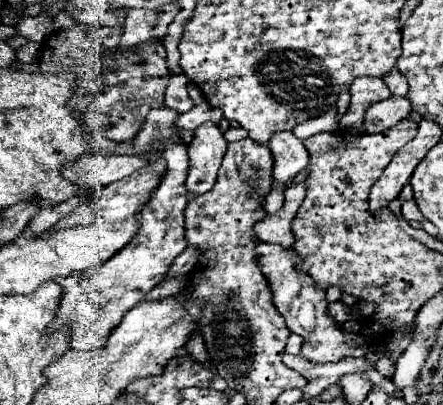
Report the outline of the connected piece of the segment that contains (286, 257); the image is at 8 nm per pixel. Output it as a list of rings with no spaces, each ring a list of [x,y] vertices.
[[[259,243],[257,249],[257,261],[263,267],[263,273],[273,289],[273,303],[277,311],[285,317],[287,327],[303,337],[303,349],[301,355],[311,363],[327,363],[327,361],[339,361],[343,357],[359,357],[367,353],[369,343],[361,335],[351,335],[339,329],[339,325],[327,317],[327,301],[325,291],[317,291],[313,287],[313,281],[305,273],[295,271],[297,257],[293,257],[293,249],[283,249],[279,245],[267,245]]]

